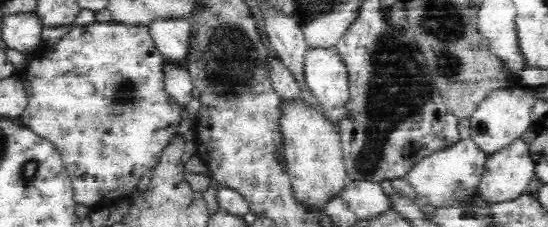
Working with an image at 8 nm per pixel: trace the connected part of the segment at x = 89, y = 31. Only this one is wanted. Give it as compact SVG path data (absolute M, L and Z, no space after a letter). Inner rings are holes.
M94 20L90 24L71 26L69 32L56 42L54 48L49 51L43 48L38 50L34 60L30 60L29 67L23 71L21 78L26 86L27 106L20 117L26 127L31 128L36 134L51 140L55 144L64 162L64 167L71 177L76 204L88 206L91 209L101 205L109 205L114 198L131 194L140 178L159 164L164 150L168 148L170 140L176 135L181 119L180 112L183 110L183 106L178 103L178 100L165 90L162 60L163 57L156 49L147 26Z

